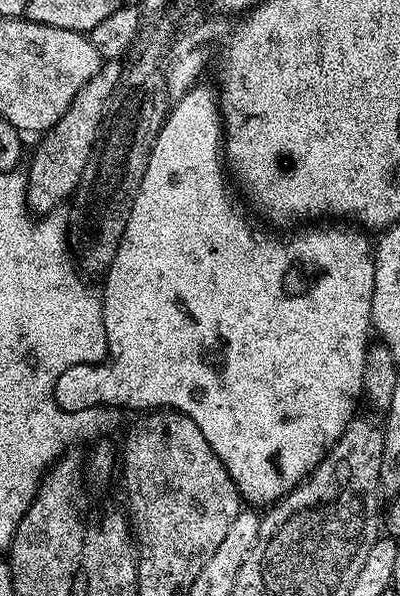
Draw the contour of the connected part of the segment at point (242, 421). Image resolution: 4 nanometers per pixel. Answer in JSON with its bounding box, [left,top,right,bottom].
[55,86,375,506]

